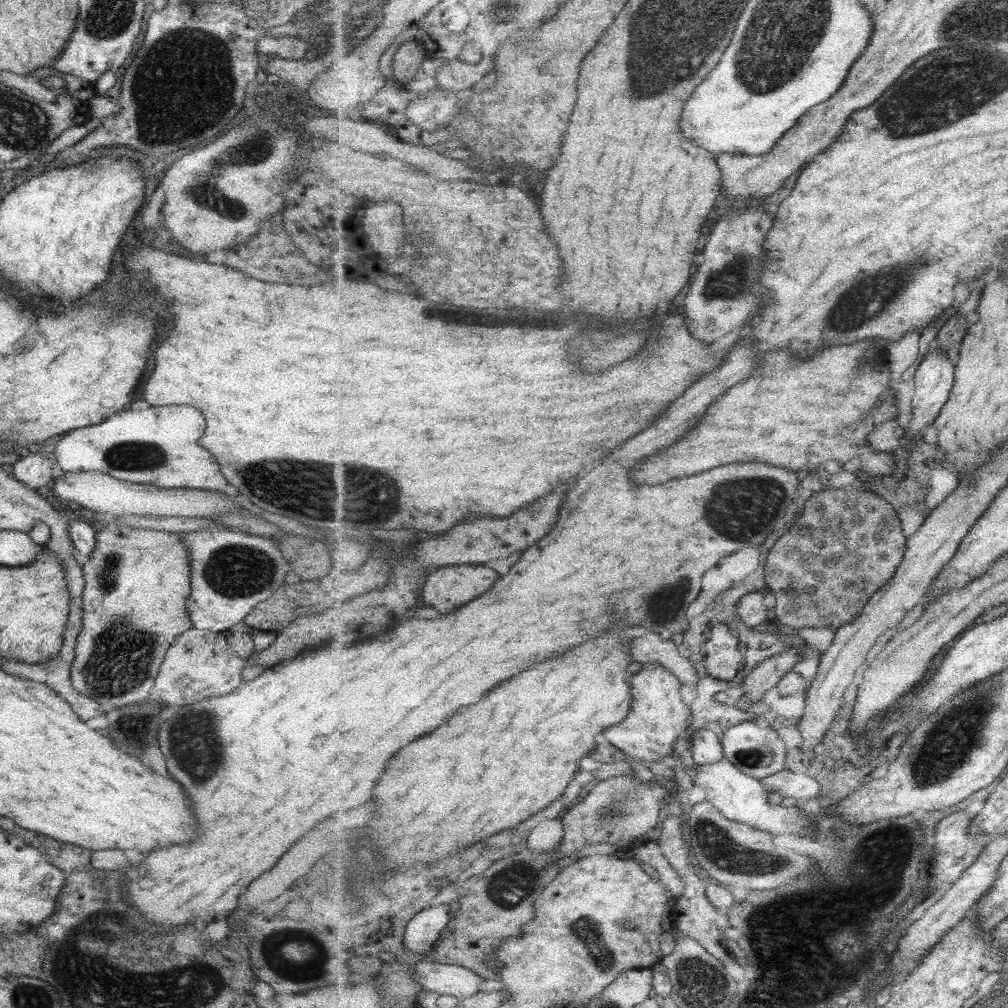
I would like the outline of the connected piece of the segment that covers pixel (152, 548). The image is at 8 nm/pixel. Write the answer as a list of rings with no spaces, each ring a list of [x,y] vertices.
[[[103,524],[100,531],[96,533],[96,545],[92,550],[91,556],[86,562],[82,562],[82,577],[84,587],[81,595],[81,630],[76,636],[74,646],[74,657],[70,668],[71,687],[83,697],[89,698],[99,704],[103,710],[109,708],[119,708],[133,702],[139,702],[143,698],[150,698],[149,688],[154,686],[154,678],[157,676],[159,665],[164,659],[165,651],[171,646],[174,638],[182,632],[192,627],[190,618],[185,610],[185,599],[189,594],[188,579],[188,556],[183,543],[180,541],[180,533],[163,532],[162,530],[149,530],[143,528],[131,528],[130,526],[121,526],[120,524]]]

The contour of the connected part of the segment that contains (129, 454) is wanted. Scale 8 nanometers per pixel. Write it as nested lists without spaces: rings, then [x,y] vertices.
[[[163,406],[145,410],[119,410],[99,424],[85,425],[67,432],[56,442],[53,456],[58,467],[65,472],[98,472],[117,480],[135,484],[149,484],[159,488],[187,488],[223,492],[226,480],[210,452],[198,444],[203,434],[203,418],[189,406]]]

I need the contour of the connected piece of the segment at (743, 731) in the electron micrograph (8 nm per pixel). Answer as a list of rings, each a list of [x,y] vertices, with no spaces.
[[[747,719],[746,722],[729,728],[721,739],[724,746],[725,759],[729,760],[745,774],[761,780],[772,774],[784,771],[785,756],[788,756],[787,746],[779,738],[777,728],[761,728],[761,726],[757,726],[757,724],[753,724],[752,721]]]

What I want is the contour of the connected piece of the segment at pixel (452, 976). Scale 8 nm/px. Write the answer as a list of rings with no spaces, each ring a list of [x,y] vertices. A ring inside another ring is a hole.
[[[428,959],[417,962],[413,969],[422,988],[436,992],[439,996],[453,995],[461,999],[475,996],[484,981],[469,967]]]

